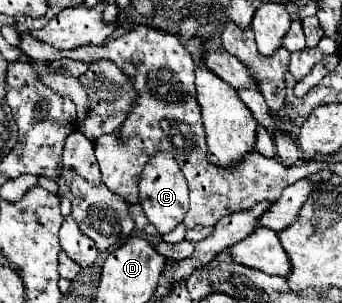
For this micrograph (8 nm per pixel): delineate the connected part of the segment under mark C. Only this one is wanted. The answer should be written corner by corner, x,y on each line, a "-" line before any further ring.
170,153
154,155
140,175
140,205
148,221
158,229
160,235
170,233
178,223
182,223
188,211
188,185
186,179

